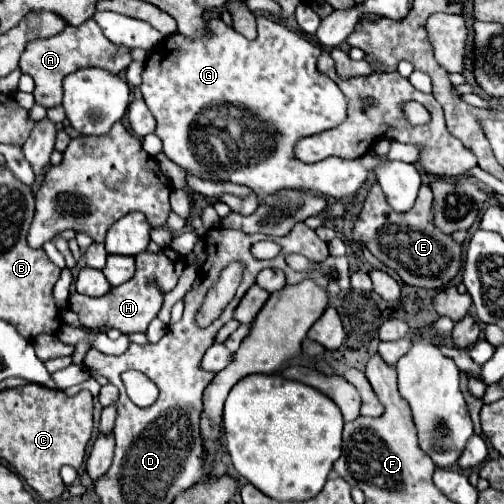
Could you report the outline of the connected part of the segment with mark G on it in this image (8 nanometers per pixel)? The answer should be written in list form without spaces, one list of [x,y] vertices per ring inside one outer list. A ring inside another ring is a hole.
[[[257,16],[255,40],[247,40],[231,26],[227,26],[221,18],[207,20],[203,34],[197,38],[173,34],[169,36],[169,44],[165,38],[149,52],[141,76],[143,78],[141,94],[157,120],[155,134],[163,142],[163,154],[169,160],[173,160],[177,166],[181,166],[185,172],[201,180],[245,184],[253,188],[257,194],[275,194],[279,190],[303,190],[327,198],[353,196],[365,184],[369,174],[373,174],[375,168],[381,164],[381,158],[366,154],[353,160],[329,157],[319,164],[303,164],[301,160],[295,158],[293,151],[300,139],[323,132],[325,128],[335,128],[347,118],[347,96],[327,74],[319,72],[317,68],[319,54],[321,54],[321,46],[311,44],[297,32],[287,30],[281,22],[275,22],[267,16]],[[225,102],[227,102],[227,116],[241,118],[241,124],[247,125],[251,131],[265,132],[265,136],[268,132],[275,136],[275,146],[269,154],[264,155],[263,158],[251,156],[246,162],[237,162],[227,156],[221,158],[219,154],[215,154],[213,144],[209,144],[207,140],[199,140],[199,130],[193,130],[195,116],[199,116],[203,108],[219,106]]]

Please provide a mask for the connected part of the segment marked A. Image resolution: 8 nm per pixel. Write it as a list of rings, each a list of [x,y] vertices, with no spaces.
[[[87,20],[81,26],[65,26],[65,30],[59,32],[57,36],[39,38],[39,40],[29,42],[21,56],[19,66],[25,68],[25,72],[29,76],[33,76],[33,80],[35,80],[35,90],[33,90],[35,102],[45,108],[53,108],[53,106],[61,104],[61,96],[63,96],[61,82],[67,74],[73,74],[83,66],[85,68],[103,68],[111,74],[121,74],[129,66],[129,62],[131,62],[129,48],[119,48],[119,46],[111,44],[103,36],[101,28],[93,20]]]

